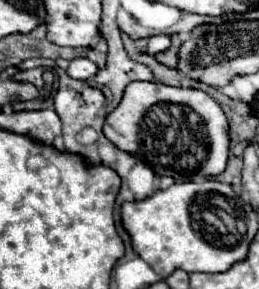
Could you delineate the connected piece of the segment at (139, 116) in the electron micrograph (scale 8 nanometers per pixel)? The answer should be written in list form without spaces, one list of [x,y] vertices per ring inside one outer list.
[[[134,81],[126,87],[118,107],[106,117],[104,135],[118,149],[150,165],[158,175],[174,177],[176,183],[206,181],[226,169],[228,121],[220,105],[200,89]]]

